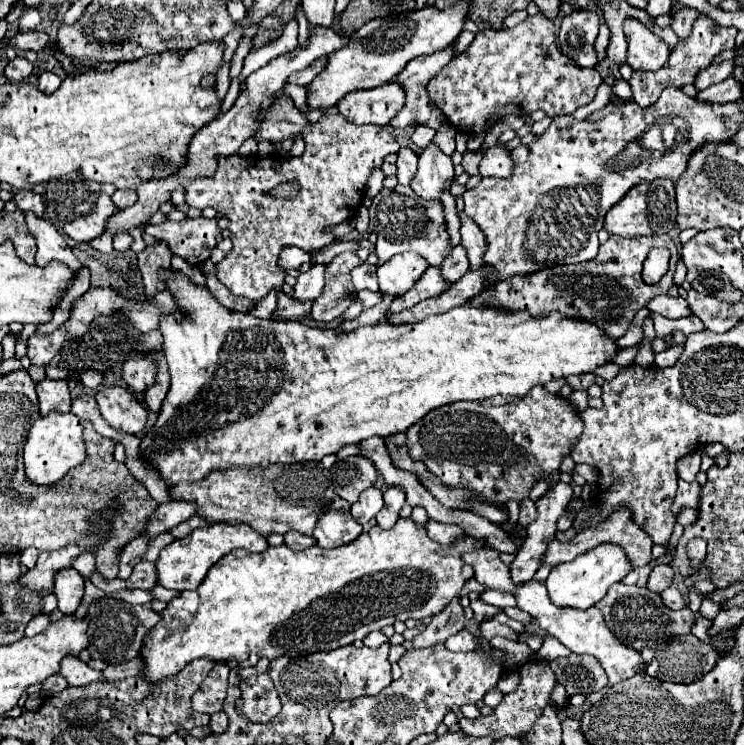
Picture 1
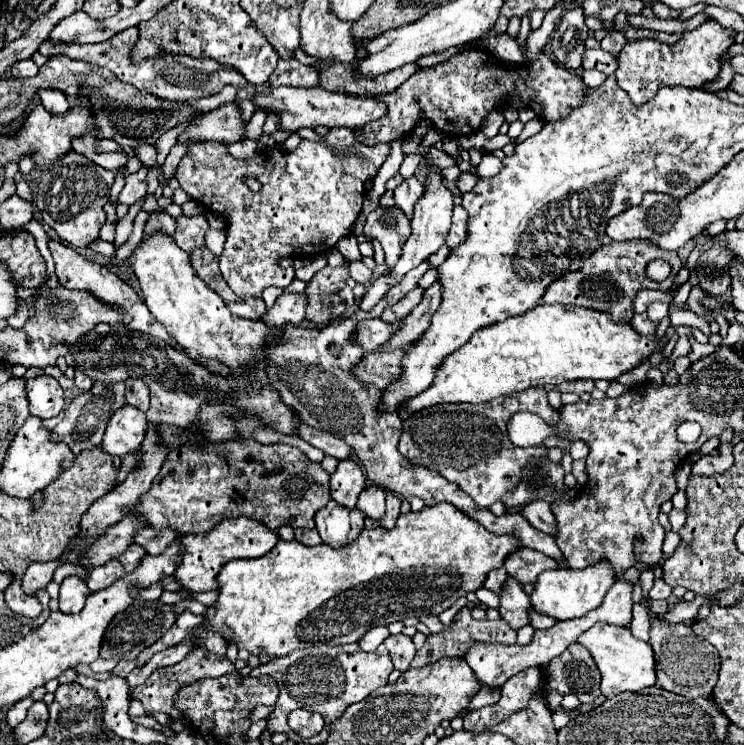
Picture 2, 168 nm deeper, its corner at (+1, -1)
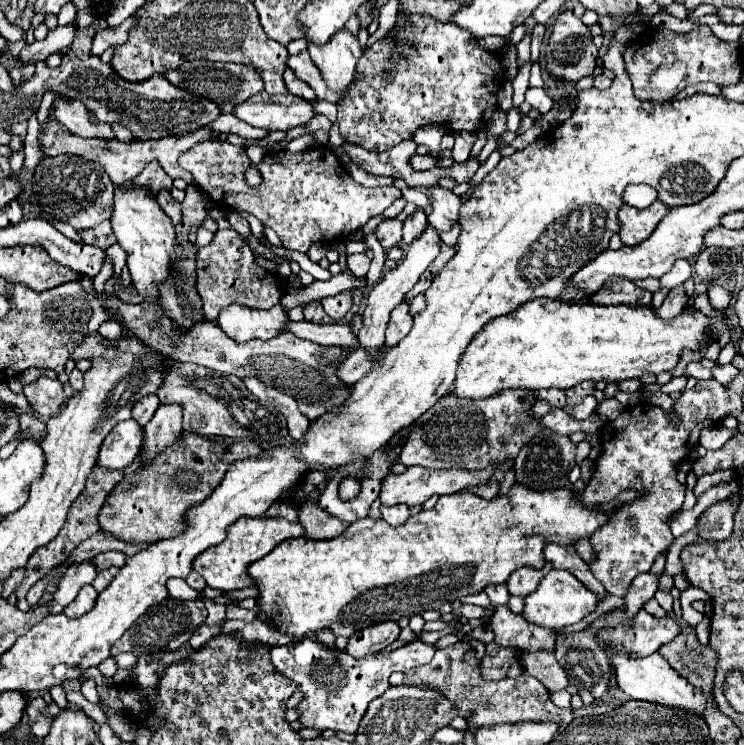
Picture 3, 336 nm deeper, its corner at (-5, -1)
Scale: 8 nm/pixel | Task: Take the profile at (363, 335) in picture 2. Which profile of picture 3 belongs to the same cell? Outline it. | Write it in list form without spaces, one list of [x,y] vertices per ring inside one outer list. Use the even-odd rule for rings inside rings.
[[[289,322],[285,332],[293,332],[297,338],[311,340],[321,346],[359,346],[355,334],[351,332],[349,324],[311,324],[311,322]]]

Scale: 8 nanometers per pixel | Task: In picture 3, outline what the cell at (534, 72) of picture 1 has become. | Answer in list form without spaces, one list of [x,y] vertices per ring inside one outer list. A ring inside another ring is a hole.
[[[403,12],[405,16],[407,16],[407,22],[395,22],[395,26],[387,32],[387,36],[385,38],[381,38],[381,40],[377,40],[371,48],[367,48],[365,52],[363,52],[363,56],[357,60],[357,74],[355,76],[363,76],[363,80],[359,82],[359,84],[355,84],[355,88],[349,88],[349,92],[347,92],[347,96],[343,98],[343,100],[339,100],[337,102],[337,106],[339,106],[339,130],[341,130],[341,134],[343,134],[343,138],[345,140],[349,140],[349,142],[355,142],[355,144],[363,144],[363,148],[367,148],[367,150],[375,150],[375,152],[385,152],[385,150],[389,150],[389,148],[393,148],[393,146],[397,146],[399,142],[403,142],[403,140],[411,140],[413,138],[413,132],[417,130],[417,128],[421,128],[421,126],[427,126],[427,124],[437,124],[437,126],[443,126],[447,132],[463,132],[463,130],[469,130],[469,132],[477,132],[477,130],[483,130],[481,126],[485,126],[489,120],[491,120],[491,114],[497,110],[497,98],[495,98],[495,94],[497,94],[497,90],[501,88],[501,84],[503,84],[503,78],[501,78],[501,62],[499,62],[501,56],[498,56],[496,53],[489,52],[489,50],[483,50],[483,48],[479,48],[479,44],[477,44],[477,38],[473,38],[471,36],[471,32],[463,32],[463,28],[455,28],[455,24],[451,24],[451,22],[437,22],[437,20],[431,20],[431,16],[419,16],[419,14],[407,14],[407,12]],[[391,56],[397,56],[397,58],[401,58],[399,62],[391,62]],[[383,72],[391,72],[391,76],[383,76]]]

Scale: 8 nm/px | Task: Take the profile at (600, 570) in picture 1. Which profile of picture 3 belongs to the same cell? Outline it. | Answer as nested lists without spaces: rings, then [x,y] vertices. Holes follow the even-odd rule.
[[[551,570],[547,576],[543,576],[537,590],[531,592],[525,598],[523,618],[527,622],[531,622],[531,624],[539,624],[539,626],[557,630],[557,628],[577,624],[579,620],[583,620],[595,608],[597,608],[595,594],[589,592],[583,584],[579,584],[579,580],[575,580],[575,576],[571,576],[571,572],[567,572],[567,570]]]

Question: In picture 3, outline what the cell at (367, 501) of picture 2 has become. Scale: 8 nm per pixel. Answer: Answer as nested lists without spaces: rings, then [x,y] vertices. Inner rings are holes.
[[[411,466],[407,468],[403,474],[389,474],[383,480],[383,488],[381,488],[381,502],[387,506],[393,504],[407,504],[407,506],[415,506],[415,504],[423,504],[429,496],[433,494],[453,494],[459,492],[463,488],[469,486],[481,486],[491,478],[491,468],[485,468],[483,472],[463,472],[463,468],[449,468],[449,470],[431,470],[431,468],[423,468],[423,466]]]

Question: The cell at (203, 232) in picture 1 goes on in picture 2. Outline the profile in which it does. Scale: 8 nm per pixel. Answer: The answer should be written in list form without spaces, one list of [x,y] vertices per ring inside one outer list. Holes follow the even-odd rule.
[[[177,216],[175,222],[177,222],[177,230],[173,240],[181,250],[191,254],[193,250],[205,246],[205,232],[209,230],[205,216],[193,216],[193,218]]]

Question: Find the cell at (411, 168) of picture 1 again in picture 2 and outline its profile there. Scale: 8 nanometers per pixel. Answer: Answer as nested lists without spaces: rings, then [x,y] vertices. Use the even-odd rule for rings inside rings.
[[[411,176],[395,188],[395,204],[401,204],[401,210],[405,210],[405,214],[411,218],[413,206],[421,194],[423,194],[423,184],[415,176]]]

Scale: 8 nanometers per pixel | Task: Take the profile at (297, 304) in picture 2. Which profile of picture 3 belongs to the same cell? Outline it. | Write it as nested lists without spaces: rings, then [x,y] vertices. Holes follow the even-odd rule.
[[[231,304],[221,310],[215,322],[229,338],[233,338],[235,342],[245,342],[251,338],[269,340],[273,336],[279,336],[289,318],[281,306],[269,310],[253,310]]]

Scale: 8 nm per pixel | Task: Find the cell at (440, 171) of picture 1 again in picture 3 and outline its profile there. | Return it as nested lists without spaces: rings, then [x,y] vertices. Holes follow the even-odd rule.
[[[429,226],[417,240],[413,240],[413,244],[407,248],[405,258],[397,264],[397,268],[385,272],[383,278],[381,278],[381,280],[375,284],[375,288],[371,290],[371,294],[369,294],[369,298],[367,298],[367,308],[363,310],[363,328],[361,328],[359,334],[357,334],[359,346],[365,348],[371,358],[377,356],[379,348],[381,348],[383,342],[385,342],[385,328],[387,328],[387,324],[389,324],[389,314],[391,314],[391,310],[405,300],[405,294],[417,284],[419,276],[421,276],[421,274],[427,270],[427,266],[437,258],[439,246],[441,246],[439,232]]]

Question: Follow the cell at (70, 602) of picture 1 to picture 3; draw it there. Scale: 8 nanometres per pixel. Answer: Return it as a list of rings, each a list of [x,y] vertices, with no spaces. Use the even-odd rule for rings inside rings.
[[[83,586],[77,594],[77,598],[63,610],[65,616],[69,618],[79,618],[83,616],[85,612],[89,612],[93,606],[95,606],[95,600],[97,600],[97,590],[93,586]]]

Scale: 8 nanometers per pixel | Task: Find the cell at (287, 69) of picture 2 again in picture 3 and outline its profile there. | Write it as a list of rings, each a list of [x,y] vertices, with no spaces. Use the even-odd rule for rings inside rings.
[[[287,68],[285,70],[285,84],[287,84],[287,90],[293,94],[293,96],[299,96],[299,98],[303,98],[303,100],[313,100],[315,102],[315,92],[305,84],[305,82],[301,82],[299,78],[295,78],[293,76],[293,72],[291,72],[291,68]]]

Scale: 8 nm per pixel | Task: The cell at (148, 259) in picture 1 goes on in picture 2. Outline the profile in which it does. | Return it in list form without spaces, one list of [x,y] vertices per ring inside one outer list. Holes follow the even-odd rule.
[[[153,212],[145,224],[145,236],[151,236],[153,232],[165,232],[165,234],[173,236],[175,220],[165,212]]]

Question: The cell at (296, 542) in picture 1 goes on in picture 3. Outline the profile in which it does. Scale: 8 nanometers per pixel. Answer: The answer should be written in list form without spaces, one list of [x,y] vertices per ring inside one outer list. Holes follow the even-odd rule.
[[[309,502],[303,508],[299,508],[299,520],[305,526],[309,538],[333,538],[339,536],[347,530],[349,524],[343,524],[341,520],[337,520],[335,516],[327,516],[327,512],[323,512],[323,508],[317,506],[317,502]]]

